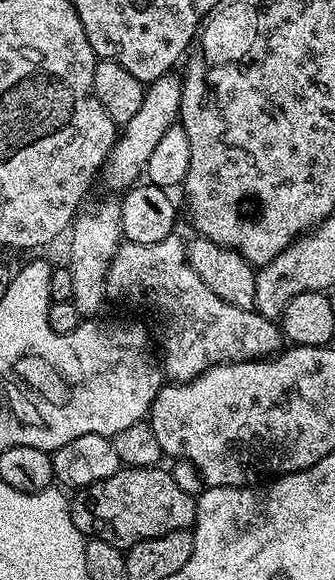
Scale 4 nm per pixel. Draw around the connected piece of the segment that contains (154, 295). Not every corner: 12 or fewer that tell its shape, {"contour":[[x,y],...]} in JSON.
{"contour":[[179,235],[121,243],[109,301],[164,327],[172,382],[281,351],[277,321],[222,302]]}

